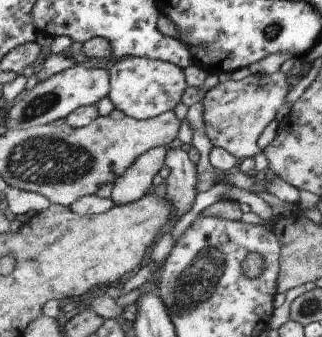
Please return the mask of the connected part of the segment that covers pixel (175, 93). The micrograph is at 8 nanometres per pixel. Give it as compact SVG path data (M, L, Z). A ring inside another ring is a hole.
M128 57L115 64L111 72L113 86L110 96L114 99L117 109L140 120L154 119L164 111L174 109L182 97L182 91L186 89L182 69L172 62L148 57Z

